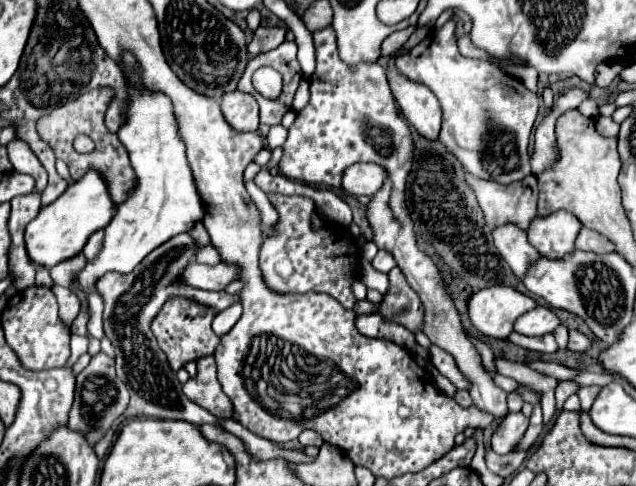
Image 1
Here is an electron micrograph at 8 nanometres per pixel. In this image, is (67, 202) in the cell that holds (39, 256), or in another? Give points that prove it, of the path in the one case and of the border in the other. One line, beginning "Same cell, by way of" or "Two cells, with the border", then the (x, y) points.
Same cell, by way of (64, 226)

